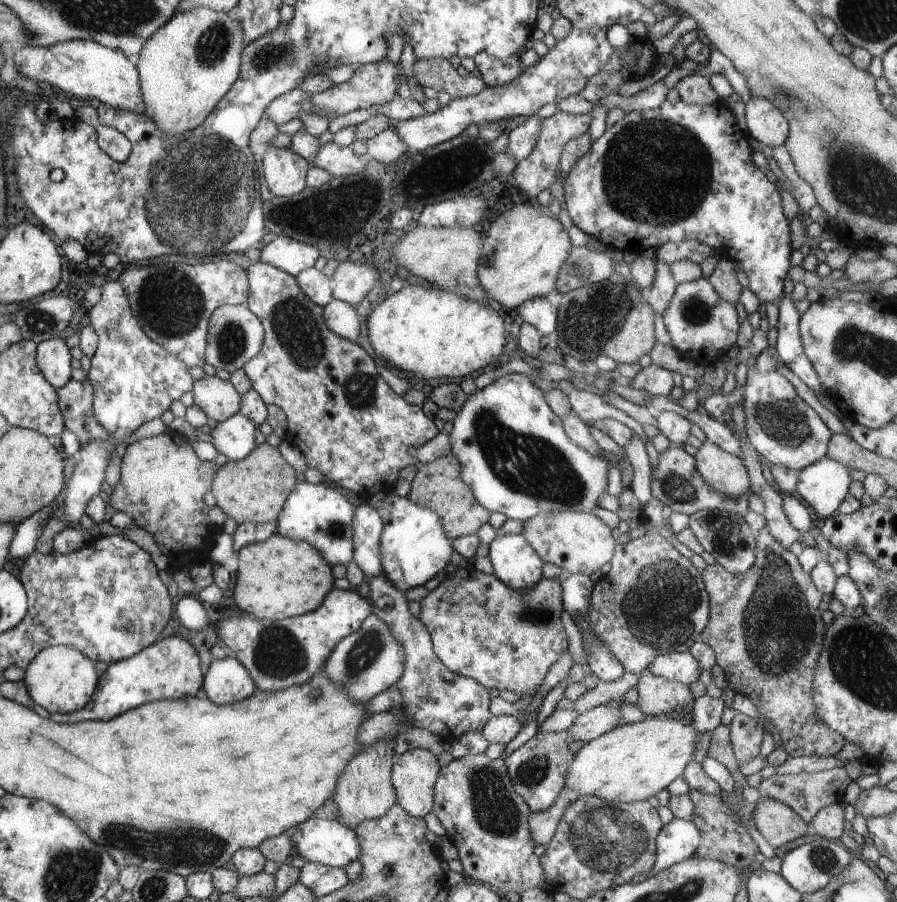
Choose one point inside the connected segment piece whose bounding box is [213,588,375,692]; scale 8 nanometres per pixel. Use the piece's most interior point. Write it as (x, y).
(280, 654)

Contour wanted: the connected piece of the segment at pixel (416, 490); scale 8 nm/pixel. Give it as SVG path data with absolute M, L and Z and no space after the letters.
M452 454L427 462L416 472L411 482L410 492L406 496L417 505L436 511L442 519L444 532L452 541L464 535L477 533L492 514L475 499L471 487L460 478L460 471L458 459Z

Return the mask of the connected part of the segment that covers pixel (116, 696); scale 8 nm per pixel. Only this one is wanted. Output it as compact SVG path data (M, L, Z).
M181 636L161 637L154 645L141 650L129 659L109 664L100 679L100 690L82 710L75 713L52 713L49 718L60 724L94 721L98 718L112 720L114 716L130 708L134 709L152 701L196 697L202 687L200 658L198 652L192 648L192 644Z

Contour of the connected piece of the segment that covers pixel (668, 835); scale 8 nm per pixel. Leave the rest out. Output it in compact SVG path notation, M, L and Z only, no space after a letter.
M674 818L656 835L655 865L649 877L684 859L694 857L701 842L702 835L693 821Z

